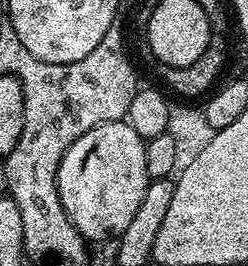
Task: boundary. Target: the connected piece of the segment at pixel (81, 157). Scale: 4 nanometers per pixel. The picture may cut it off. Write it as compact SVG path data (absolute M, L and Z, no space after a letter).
M127 120L111 121L86 131L82 139L74 139L66 155L62 155L62 163L58 163L56 176L58 199L70 223L74 223L74 227L89 242L104 241L107 237L119 238L120 233L126 231L130 219L134 219L134 214L138 212L138 206L142 203L142 195L146 195L146 187L150 180L146 175L145 144L145 138L140 137L138 131L134 131L134 127L128 125Z

